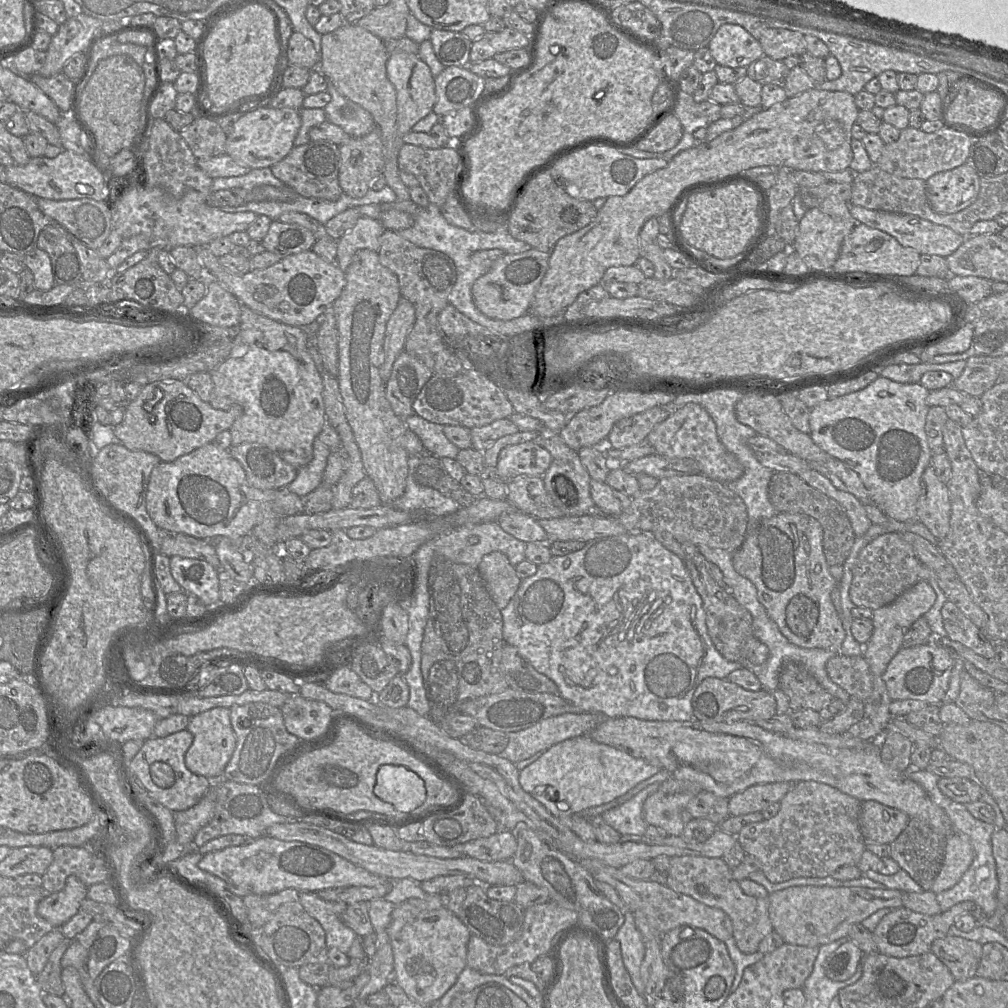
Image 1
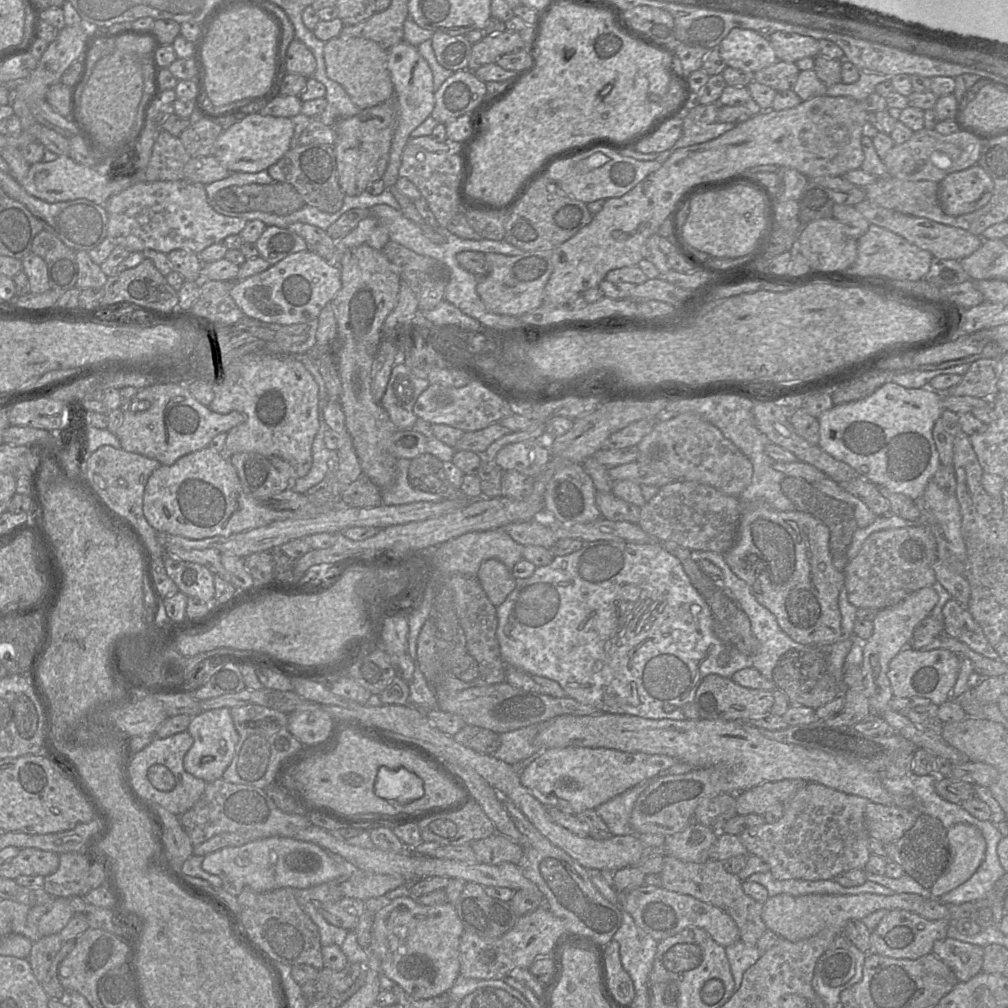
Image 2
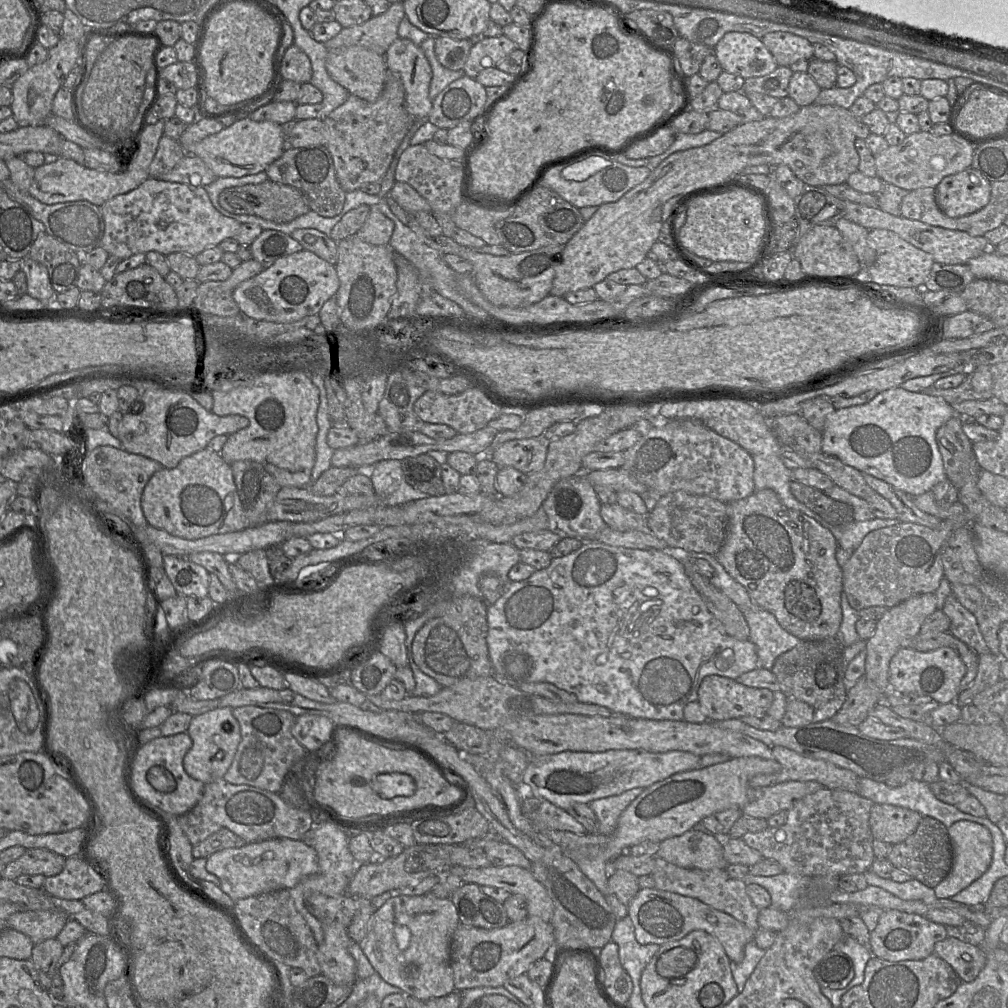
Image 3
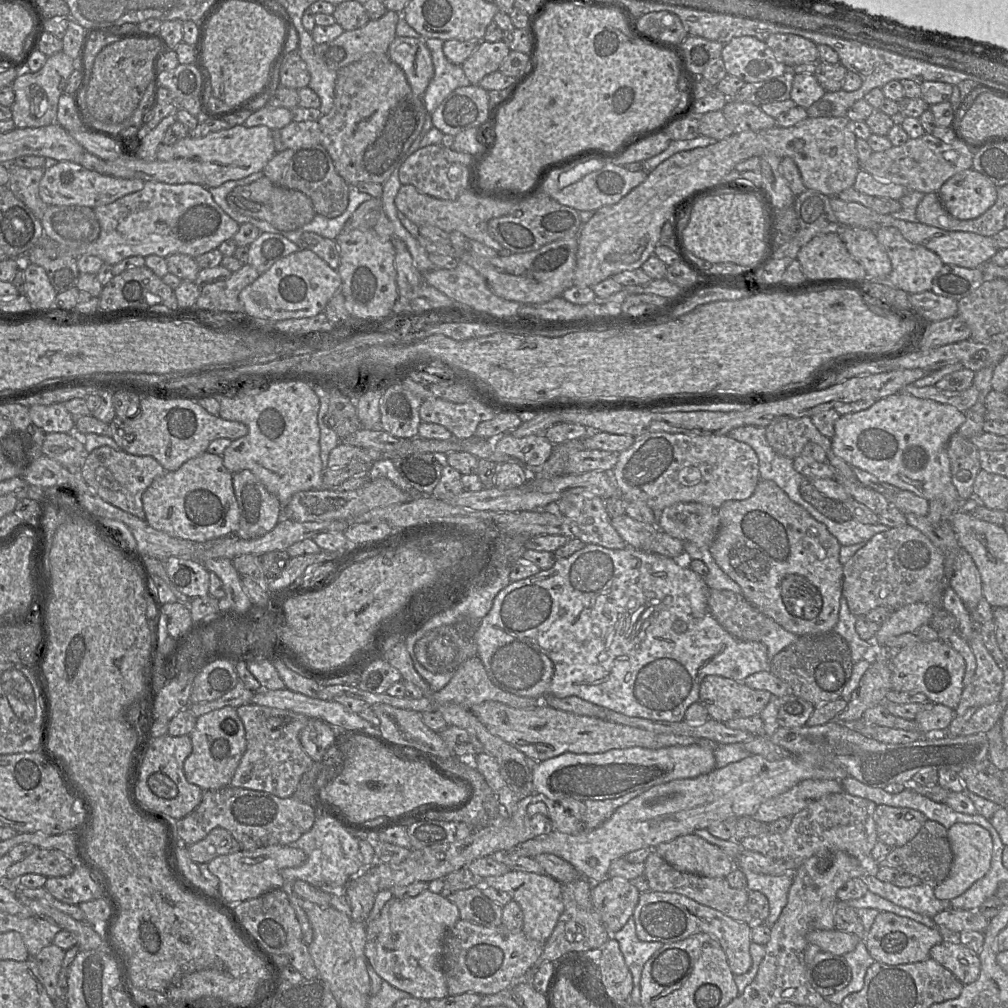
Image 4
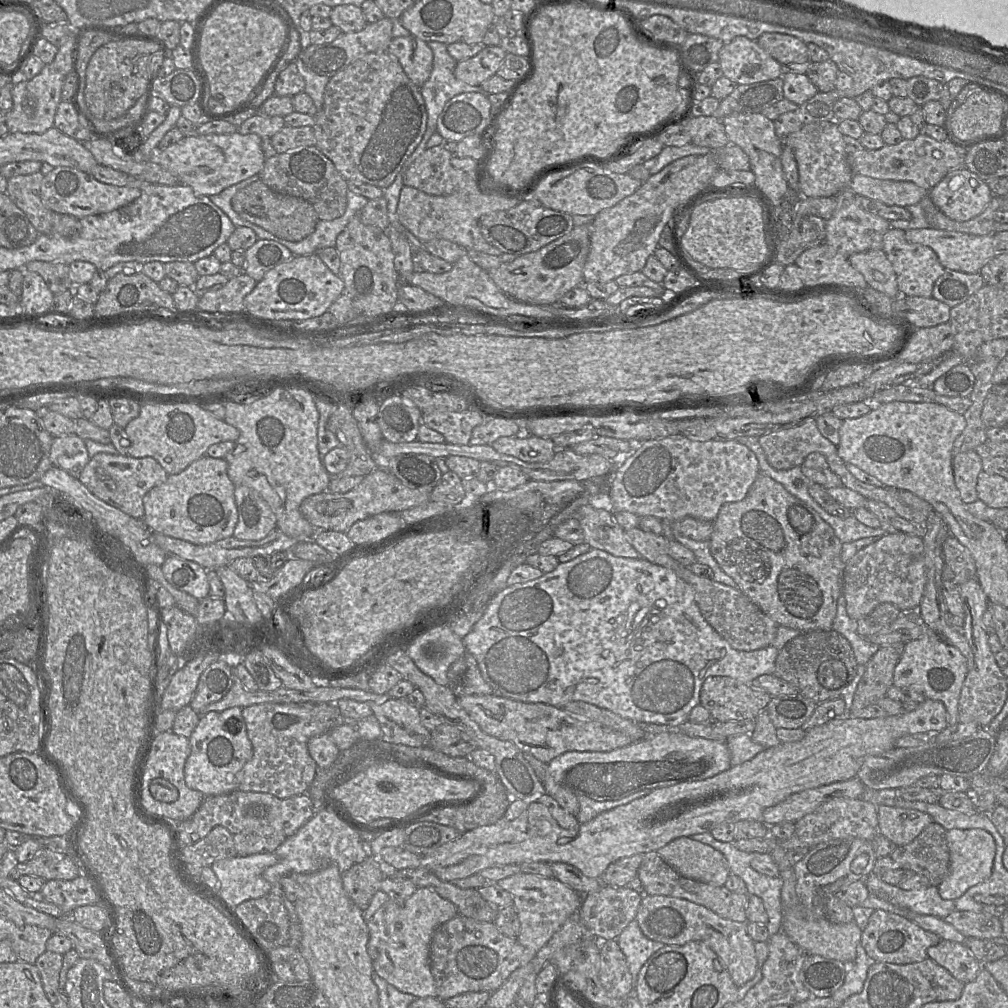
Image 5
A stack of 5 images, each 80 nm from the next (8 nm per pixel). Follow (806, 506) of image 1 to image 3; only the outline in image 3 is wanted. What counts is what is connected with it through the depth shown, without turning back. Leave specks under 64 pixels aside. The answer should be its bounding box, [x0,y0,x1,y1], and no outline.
[790,481,855,526]

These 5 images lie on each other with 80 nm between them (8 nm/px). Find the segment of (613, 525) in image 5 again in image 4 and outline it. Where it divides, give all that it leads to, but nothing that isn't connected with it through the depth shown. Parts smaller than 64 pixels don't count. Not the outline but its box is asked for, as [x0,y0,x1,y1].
[544,494,627,549]

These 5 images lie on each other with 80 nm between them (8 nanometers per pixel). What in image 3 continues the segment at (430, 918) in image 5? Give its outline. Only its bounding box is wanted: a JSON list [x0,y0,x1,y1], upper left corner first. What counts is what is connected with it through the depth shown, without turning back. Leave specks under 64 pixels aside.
[359,895,459,1000]

